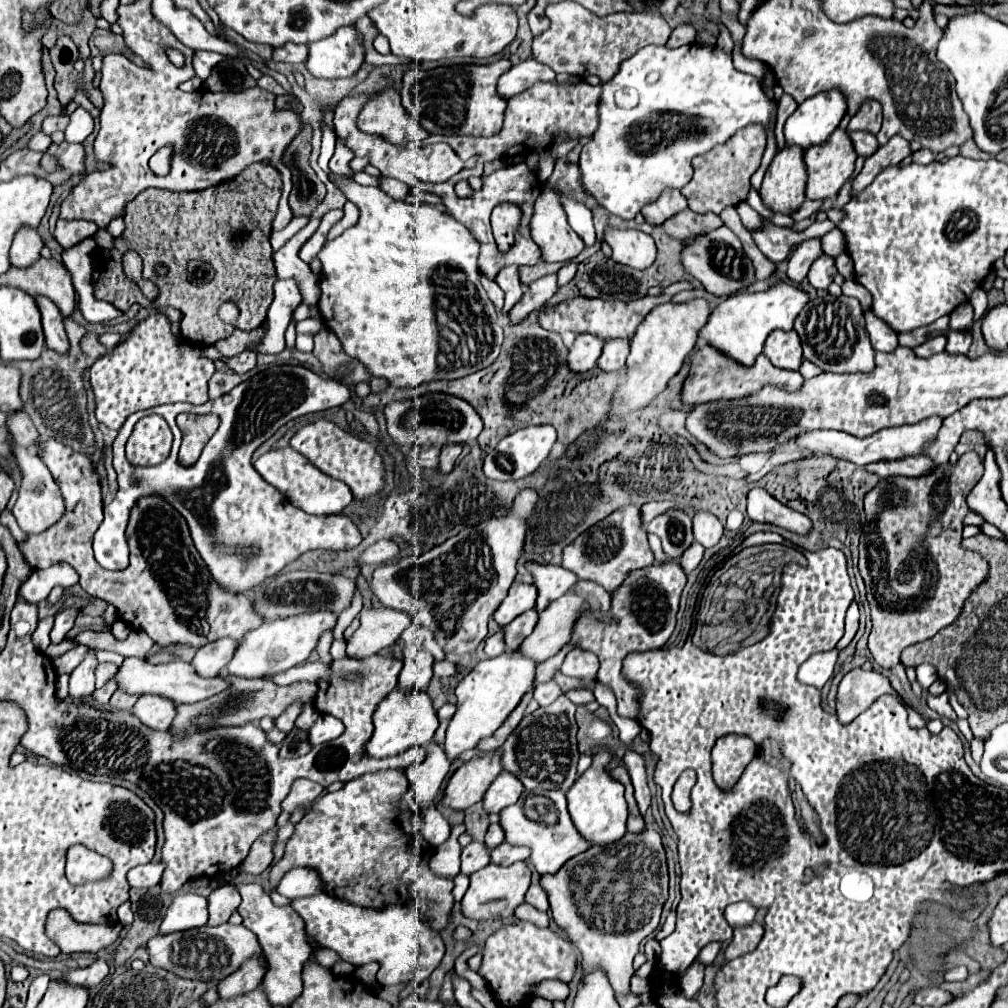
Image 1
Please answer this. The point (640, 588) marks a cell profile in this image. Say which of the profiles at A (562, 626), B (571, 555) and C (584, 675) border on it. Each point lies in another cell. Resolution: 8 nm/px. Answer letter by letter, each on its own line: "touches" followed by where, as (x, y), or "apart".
A: touches (574, 623)
B: touches (628, 573)
C: touches (595, 655)

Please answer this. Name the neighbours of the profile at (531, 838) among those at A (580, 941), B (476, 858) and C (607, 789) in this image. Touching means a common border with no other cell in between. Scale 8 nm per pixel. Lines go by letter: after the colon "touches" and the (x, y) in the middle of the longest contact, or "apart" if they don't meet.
A: touches (565, 862)
B: apart
C: touches (573, 823)

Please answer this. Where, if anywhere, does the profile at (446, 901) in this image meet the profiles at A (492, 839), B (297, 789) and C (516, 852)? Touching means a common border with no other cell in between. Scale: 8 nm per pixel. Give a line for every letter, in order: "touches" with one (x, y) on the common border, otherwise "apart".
A: apart
B: touches (314, 801)
C: apart

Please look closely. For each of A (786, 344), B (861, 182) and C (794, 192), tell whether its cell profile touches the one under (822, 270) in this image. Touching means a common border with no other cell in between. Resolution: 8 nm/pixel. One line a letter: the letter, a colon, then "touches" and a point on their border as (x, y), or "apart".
A: apart
B: apart
C: apart

